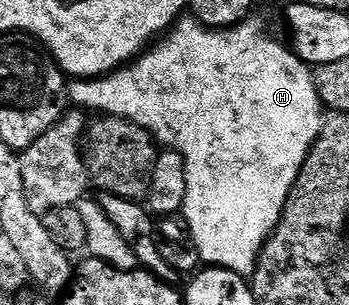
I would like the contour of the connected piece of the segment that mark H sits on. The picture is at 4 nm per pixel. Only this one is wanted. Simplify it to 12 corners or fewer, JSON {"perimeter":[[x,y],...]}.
{"perimeter":[[249,16],[181,17],[68,82],[186,168],[212,268],[251,275],[326,117]]}

